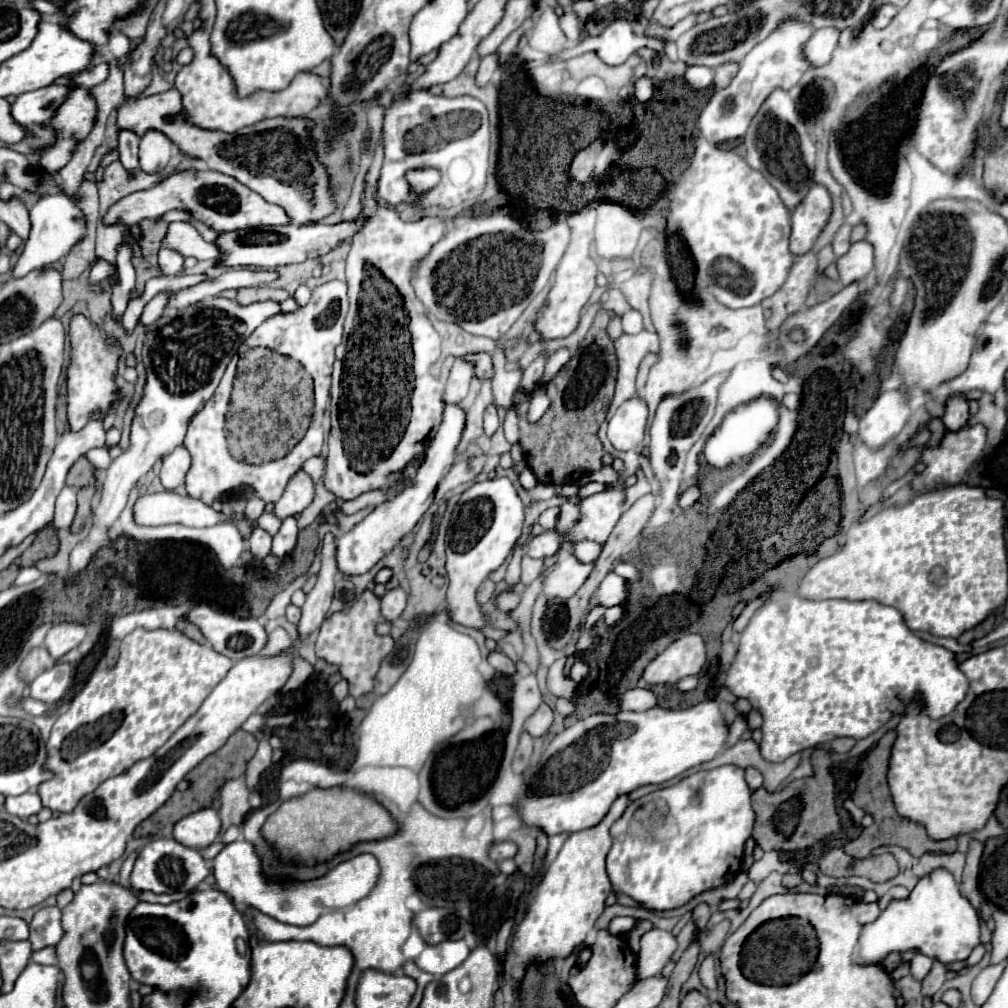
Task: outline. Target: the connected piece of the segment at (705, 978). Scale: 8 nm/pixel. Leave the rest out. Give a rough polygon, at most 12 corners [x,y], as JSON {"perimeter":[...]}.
{"perimeter":[[709,956],[699,968],[701,982],[709,990],[717,988],[715,960]]}

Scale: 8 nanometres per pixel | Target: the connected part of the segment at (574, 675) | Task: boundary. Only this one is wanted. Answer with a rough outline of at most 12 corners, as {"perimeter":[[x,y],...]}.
{"perimeter":[[577,658],[569,677],[579,684],[587,674],[589,666]]}

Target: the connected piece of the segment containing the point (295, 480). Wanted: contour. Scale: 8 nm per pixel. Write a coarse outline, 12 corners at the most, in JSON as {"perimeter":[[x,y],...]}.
{"perimeter":[[305,470],[291,476],[273,512],[297,514],[315,498],[315,484]]}

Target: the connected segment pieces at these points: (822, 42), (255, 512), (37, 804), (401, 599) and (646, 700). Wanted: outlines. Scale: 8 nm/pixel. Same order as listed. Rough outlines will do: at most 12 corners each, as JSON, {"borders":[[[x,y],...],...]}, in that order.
{"borders":[[[821,28],[803,46],[811,68],[831,60],[837,28]],[[259,496],[247,500],[245,512],[257,520],[265,510],[265,502]],[[37,792],[9,796],[5,810],[19,818],[39,814]],[[397,586],[381,598],[381,614],[395,620],[405,610],[407,592]],[[647,688],[621,696],[621,710],[645,712],[657,704]]]}

